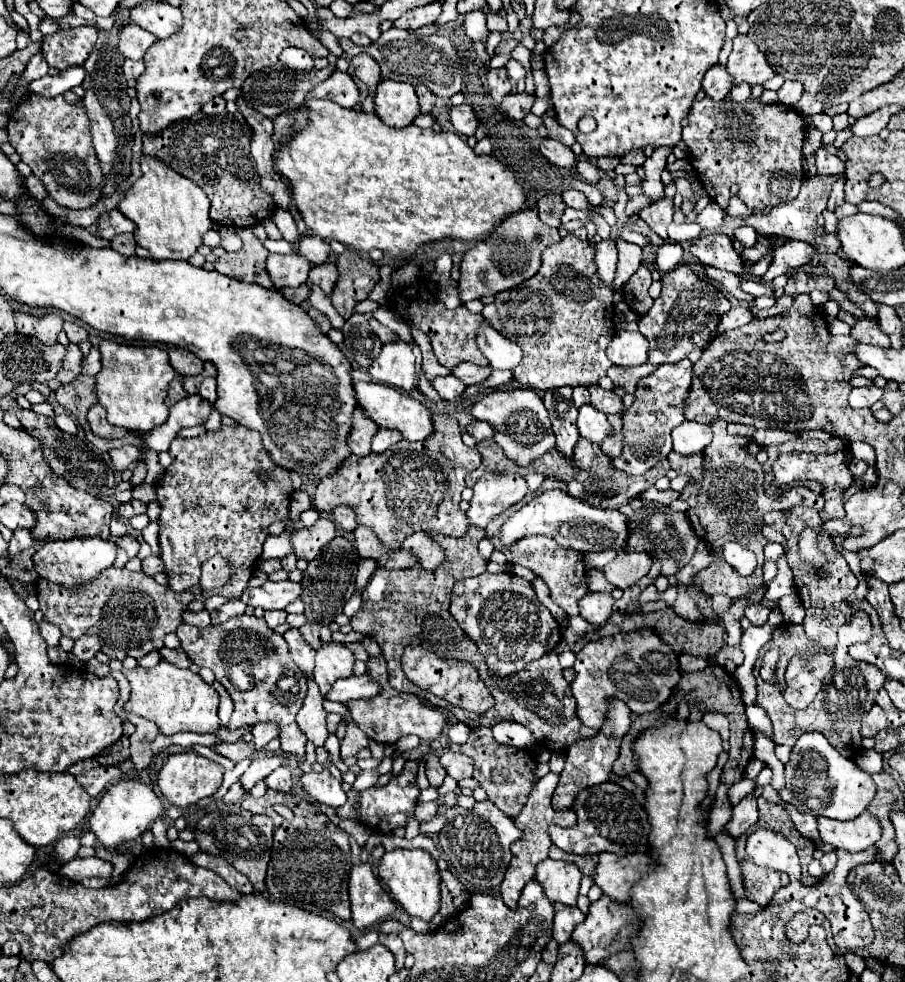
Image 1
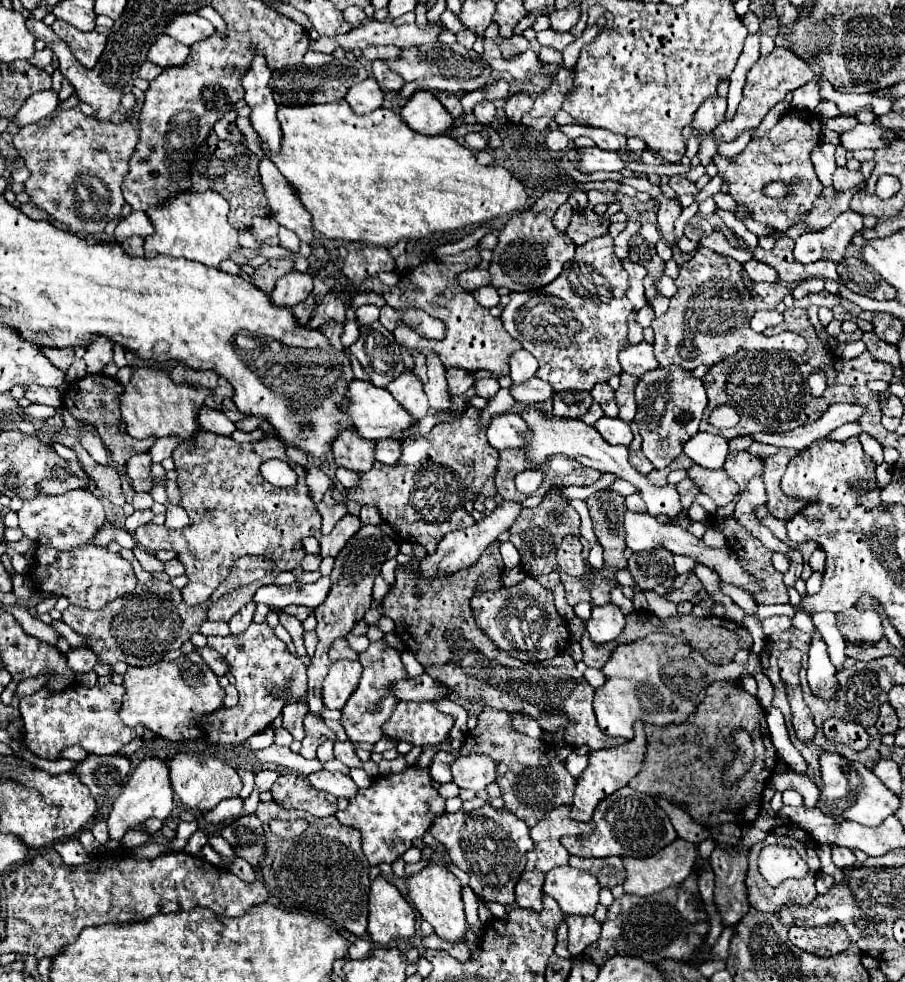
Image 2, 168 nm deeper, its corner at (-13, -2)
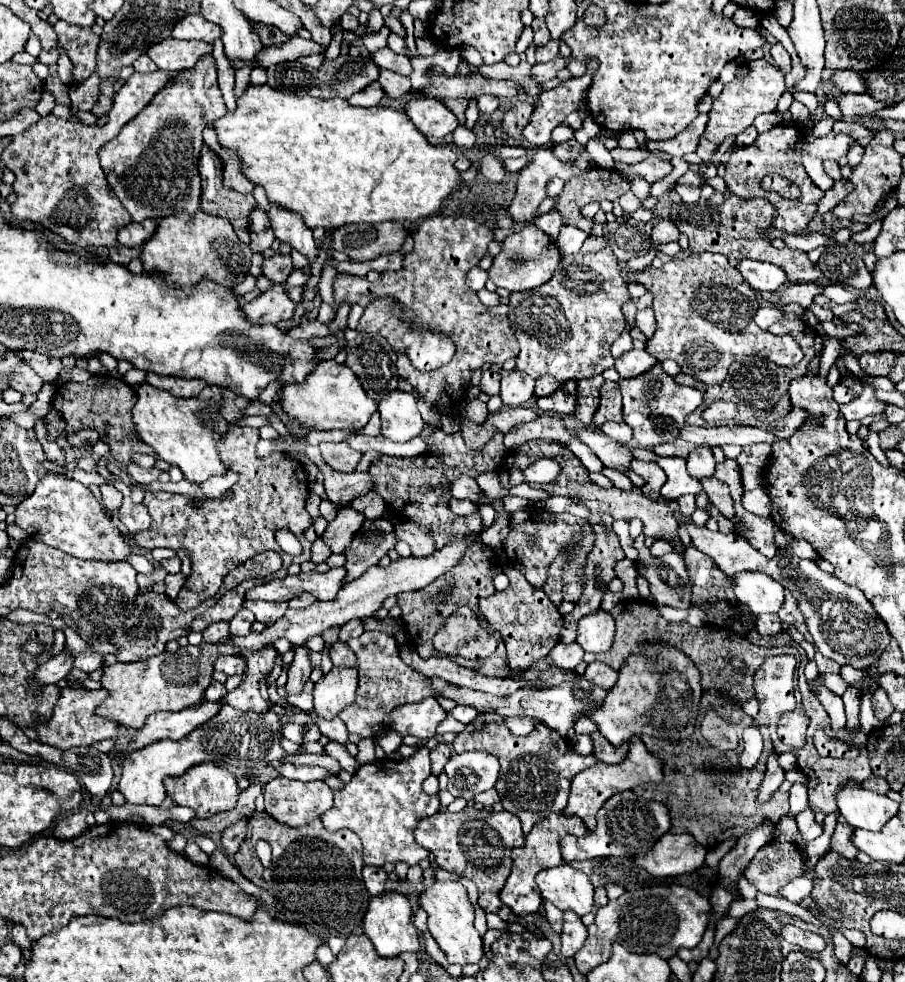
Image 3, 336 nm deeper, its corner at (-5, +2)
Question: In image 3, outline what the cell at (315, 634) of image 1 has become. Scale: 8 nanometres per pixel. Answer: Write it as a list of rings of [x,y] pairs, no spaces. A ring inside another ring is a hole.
[[[336,642],[330,650],[330,658],[332,658],[332,664],[334,666],[346,666],[346,668],[358,668],[358,662],[356,662],[356,656],[352,654],[352,650],[344,644],[344,642]]]

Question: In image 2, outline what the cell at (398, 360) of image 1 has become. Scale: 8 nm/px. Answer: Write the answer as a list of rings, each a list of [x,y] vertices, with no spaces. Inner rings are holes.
[[[404,370],[388,384],[388,392],[408,410],[414,420],[422,420],[428,414],[428,398],[422,390],[422,380],[414,370]]]

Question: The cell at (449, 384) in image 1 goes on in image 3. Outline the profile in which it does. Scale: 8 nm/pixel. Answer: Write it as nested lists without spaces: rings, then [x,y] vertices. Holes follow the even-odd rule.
[[[484,372],[482,382],[480,382],[482,392],[486,392],[486,394],[490,394],[490,396],[498,394],[498,390],[500,390],[500,380],[502,380],[502,376],[500,376],[498,372]]]

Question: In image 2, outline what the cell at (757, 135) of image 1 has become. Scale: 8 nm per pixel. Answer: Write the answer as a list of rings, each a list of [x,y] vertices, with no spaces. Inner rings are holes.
[[[792,110],[790,114],[782,116],[766,136],[752,138],[740,154],[732,158],[714,154],[712,162],[716,164],[722,180],[728,184],[728,194],[738,204],[748,208],[752,220],[784,232],[794,226],[794,214],[802,214],[802,210],[810,210],[810,206],[814,206],[814,198],[824,188],[810,162],[810,152],[820,142],[820,130],[822,124],[814,112]],[[770,182],[784,182],[790,194],[786,198],[764,196],[762,190]]]

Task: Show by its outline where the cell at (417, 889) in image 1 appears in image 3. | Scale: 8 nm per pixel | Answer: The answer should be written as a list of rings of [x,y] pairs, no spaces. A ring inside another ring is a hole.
[[[436,880],[432,888],[428,888],[428,890],[424,890],[420,894],[420,906],[428,914],[430,934],[434,936],[434,940],[438,942],[438,946],[442,948],[442,952],[446,954],[446,958],[448,958],[450,964],[464,966],[464,964],[478,964],[482,960],[482,956],[484,956],[484,940],[478,934],[478,930],[474,928],[474,906],[468,900],[468,892],[466,892],[466,888],[460,882],[438,882]]]

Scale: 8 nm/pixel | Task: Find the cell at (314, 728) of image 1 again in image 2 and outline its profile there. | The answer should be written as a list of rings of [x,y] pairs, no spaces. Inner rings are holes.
[[[362,526],[352,538],[350,542],[340,550],[340,554],[336,556],[334,562],[334,570],[330,574],[330,592],[326,596],[326,600],[314,610],[318,626],[316,626],[316,634],[318,634],[318,646],[314,656],[310,658],[310,666],[308,666],[308,708],[314,716],[320,718],[324,706],[322,700],[322,682],[328,674],[328,666],[330,666],[330,658],[328,658],[328,648],[330,642],[334,638],[342,638],[350,632],[350,628],[356,624],[356,620],[362,620],[362,616],[366,614],[366,610],[370,610],[372,606],[372,584],[374,578],[380,574],[380,566],[388,560],[394,558],[398,554],[398,542],[392,540],[390,536],[386,536],[378,526]]]

